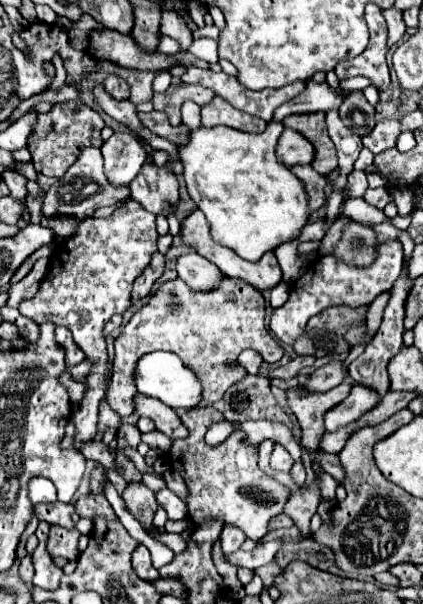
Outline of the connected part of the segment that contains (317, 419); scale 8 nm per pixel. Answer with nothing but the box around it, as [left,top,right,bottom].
[287,381,351,451]

